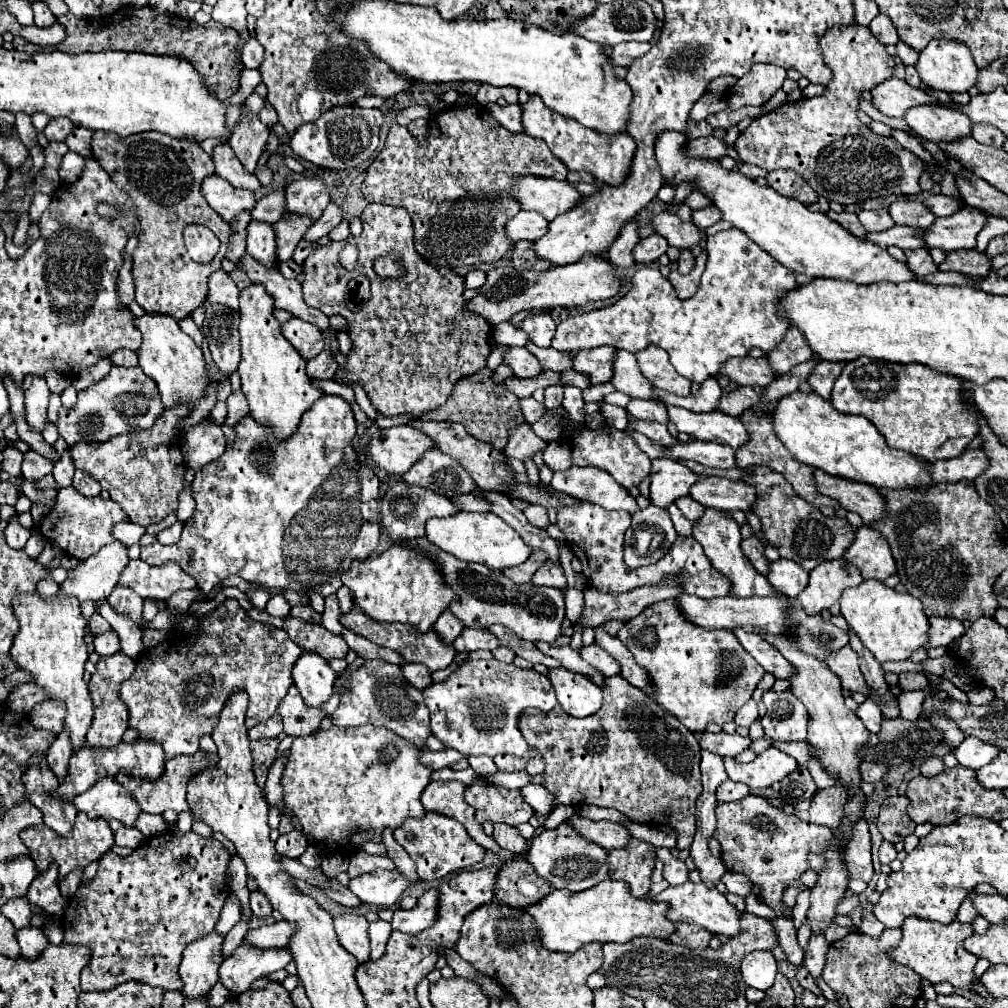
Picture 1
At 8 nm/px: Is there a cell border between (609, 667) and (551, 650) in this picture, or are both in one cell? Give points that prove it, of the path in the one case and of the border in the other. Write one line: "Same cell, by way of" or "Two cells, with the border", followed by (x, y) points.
Two cells, with the border (579, 652), (581, 658), (583, 660), (586, 660), (589, 664), (591, 664), (593, 668), (596, 668), (599, 671), (599, 674), (602, 674), (604, 678)

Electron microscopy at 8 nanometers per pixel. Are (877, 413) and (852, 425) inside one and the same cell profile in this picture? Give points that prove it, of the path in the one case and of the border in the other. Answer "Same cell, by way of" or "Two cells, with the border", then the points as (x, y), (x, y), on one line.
Two cells, with the border (830, 400), (836, 411), (850, 415), (865, 416), (867, 420), (870, 420), (873, 426), (885, 437), (887, 446), (908, 452), (929, 464)

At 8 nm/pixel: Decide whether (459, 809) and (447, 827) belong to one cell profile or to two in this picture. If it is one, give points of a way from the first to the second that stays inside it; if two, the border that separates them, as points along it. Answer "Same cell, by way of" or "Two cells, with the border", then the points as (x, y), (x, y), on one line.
Two cells, with the border (426, 813), (434, 812), (454, 818), (457, 822), (463, 824), (469, 836), (477, 844), (485, 848), (486, 851)

